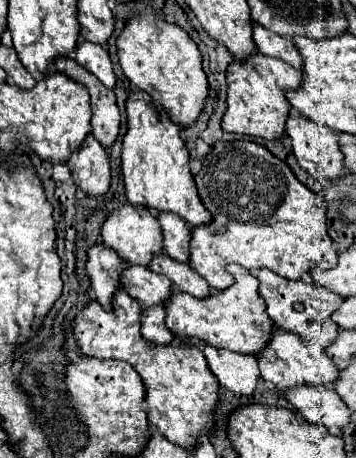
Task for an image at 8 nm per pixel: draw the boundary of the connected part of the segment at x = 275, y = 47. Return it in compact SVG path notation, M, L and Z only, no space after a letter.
M254 24L254 42L258 46L258 52L262 52L264 56L280 58L286 64L290 64L292 68L302 70L302 56L296 50L292 40L276 36L274 32L268 32L266 28L262 28L260 24Z

